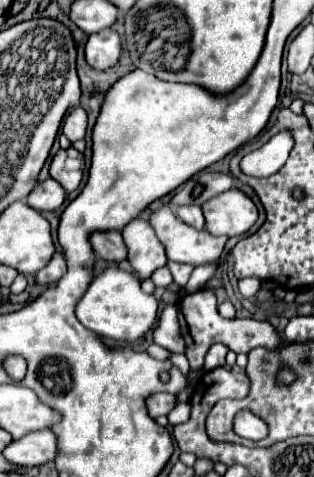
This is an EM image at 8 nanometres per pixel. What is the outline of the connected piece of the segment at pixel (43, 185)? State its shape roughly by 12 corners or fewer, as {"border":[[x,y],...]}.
{"border":[[53,178],[37,182],[25,202],[39,212],[57,210],[65,190]]}

